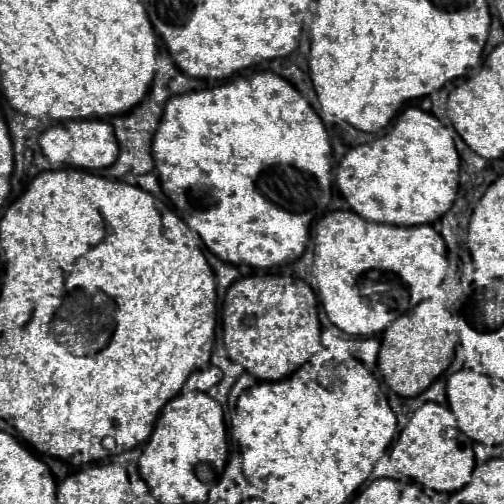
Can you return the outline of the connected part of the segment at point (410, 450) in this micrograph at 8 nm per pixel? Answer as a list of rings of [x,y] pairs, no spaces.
[[[450,400],[441,404],[428,401],[420,405],[416,413],[410,417],[390,450],[390,460],[398,473],[412,477],[430,489],[456,491],[470,481],[470,473],[476,463],[472,443],[480,441],[468,439],[468,435],[456,427],[456,415],[450,409]]]

